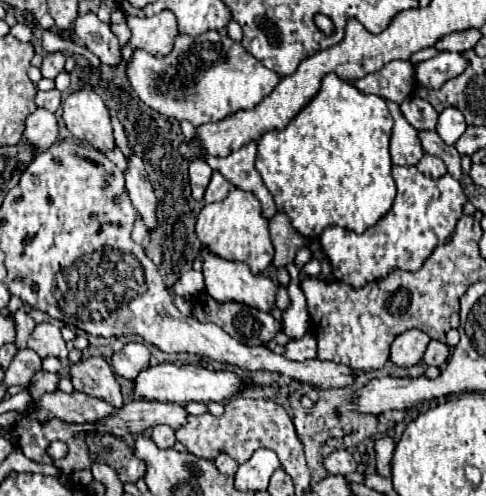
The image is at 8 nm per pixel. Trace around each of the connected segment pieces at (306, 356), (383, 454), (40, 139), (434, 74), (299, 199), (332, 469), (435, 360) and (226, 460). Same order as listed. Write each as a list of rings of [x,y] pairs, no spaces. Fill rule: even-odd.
[[[308,328],[308,332],[300,340],[294,340],[286,346],[284,356],[288,360],[310,360],[310,358],[316,358],[316,350],[318,350],[318,342],[316,342],[314,330]]]
[[[378,438],[374,442],[376,448],[376,468],[380,476],[390,478],[390,458],[392,458],[392,450],[394,450],[394,440],[392,438]]]
[[[38,108],[34,114],[28,116],[26,120],[26,130],[24,130],[24,142],[34,148],[34,152],[42,152],[50,148],[58,138],[58,122],[56,116],[44,108]]]
[[[440,52],[438,56],[416,62],[414,78],[422,88],[440,88],[446,80],[456,78],[466,68],[466,60],[458,52]]]
[[[336,74],[322,80],[318,94],[304,106],[280,132],[268,132],[258,140],[256,170],[270,190],[278,212],[286,214],[296,232],[318,238],[328,226],[342,226],[362,234],[376,224],[390,208],[396,196],[396,184],[390,176],[390,134],[394,120],[386,100],[376,94],[362,94]]]
[[[338,450],[338,452],[332,452],[328,458],[324,458],[324,468],[330,474],[346,476],[346,474],[356,472],[356,466],[358,466],[358,462],[354,460],[354,456],[348,450]]]
[[[432,340],[432,342],[428,344],[426,354],[424,354],[424,362],[430,364],[430,366],[438,366],[438,368],[440,368],[440,366],[446,364],[448,356],[450,356],[450,348],[448,348],[448,344],[438,342],[438,340]]]
[[[218,454],[218,456],[214,458],[214,464],[216,464],[216,468],[218,468],[222,474],[226,474],[226,476],[234,476],[236,470],[238,470],[238,462],[232,460],[232,458],[226,456],[226,454]]]

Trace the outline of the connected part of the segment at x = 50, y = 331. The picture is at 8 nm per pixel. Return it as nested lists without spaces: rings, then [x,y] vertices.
[[[38,324],[32,332],[32,336],[28,338],[28,348],[32,348],[36,354],[40,354],[40,358],[56,356],[62,360],[68,356],[66,342],[62,340],[60,328],[52,326],[52,324]]]

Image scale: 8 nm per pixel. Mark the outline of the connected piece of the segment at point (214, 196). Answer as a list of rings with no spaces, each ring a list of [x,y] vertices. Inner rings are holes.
[[[214,170],[212,180],[210,180],[210,184],[206,188],[206,194],[204,194],[204,202],[206,204],[220,202],[220,200],[224,200],[228,196],[228,192],[230,192],[230,182],[220,172]]]

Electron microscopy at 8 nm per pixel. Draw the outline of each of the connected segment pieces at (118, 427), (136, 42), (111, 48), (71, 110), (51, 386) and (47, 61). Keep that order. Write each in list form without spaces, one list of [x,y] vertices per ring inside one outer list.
[[[134,400],[122,406],[118,414],[98,424],[98,432],[110,432],[118,438],[124,438],[126,434],[142,434],[144,430],[154,428],[158,424],[166,424],[178,430],[186,424],[186,418],[188,418],[188,412],[180,404]]]
[[[164,10],[160,14],[154,16],[126,16],[128,20],[128,28],[132,30],[132,38],[130,44],[134,48],[142,48],[152,56],[166,56],[170,54],[172,46],[174,46],[174,38],[178,36],[178,24],[176,24],[176,16],[170,10]]]
[[[86,12],[76,18],[74,32],[80,36],[84,46],[100,58],[102,64],[118,64],[120,62],[120,44],[110,30],[110,24],[102,22],[94,12]]]
[[[78,90],[70,94],[62,108],[66,128],[78,140],[86,140],[102,152],[116,148],[108,108],[94,90]]]
[[[40,370],[32,376],[30,380],[30,396],[32,396],[32,402],[38,404],[38,398],[46,392],[56,392],[58,390],[58,380],[60,380],[60,374],[50,374],[46,370]]]
[[[54,52],[54,54],[46,54],[40,72],[44,78],[56,78],[62,70],[64,70],[64,60],[66,56],[62,52]]]

